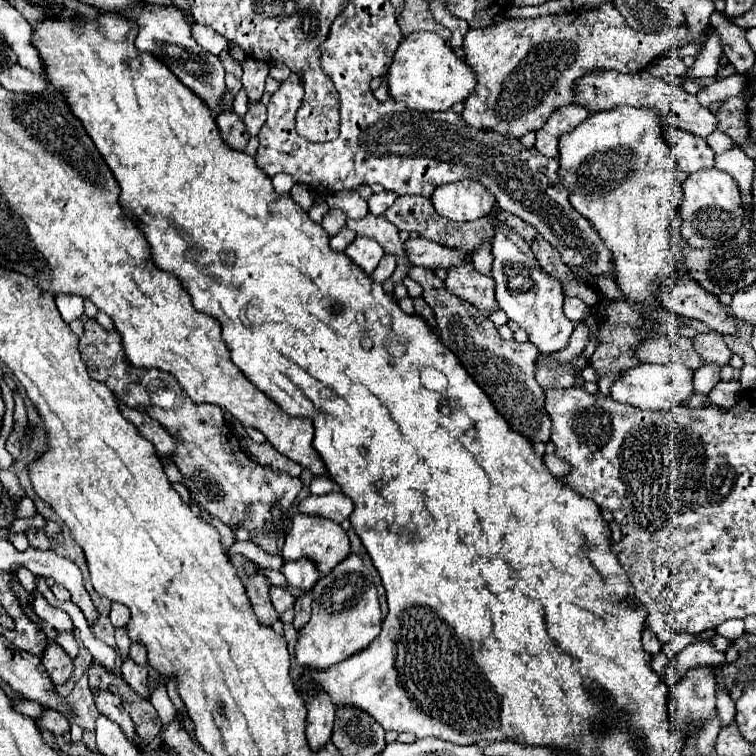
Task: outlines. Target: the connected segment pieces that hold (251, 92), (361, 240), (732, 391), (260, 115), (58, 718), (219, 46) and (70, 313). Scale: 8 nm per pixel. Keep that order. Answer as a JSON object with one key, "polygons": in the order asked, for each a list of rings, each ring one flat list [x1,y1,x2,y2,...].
{"polygons":[[[248,57,244,63,244,75,242,75,242,87,250,101,260,101,264,93,264,83,268,77,268,65,264,61,256,61,254,57]],[[356,237,354,243,350,243,344,251,360,269,364,269,368,275,378,267,384,249,370,237]],[[720,381,710,393,708,399,712,405,720,407,732,407,736,403,736,397,740,393,740,383,738,381]],[[252,103,248,107,248,113,242,117,246,123,246,131,248,135,258,135,260,127,266,123,266,107,262,103]],[[46,711,38,721,38,727,46,727,46,729,50,729,54,735,64,735,64,733,70,733,70,723,68,723,68,719,62,715,62,713,58,713,58,711]],[[200,23,192,25,192,37,196,39,196,43,206,49,212,55,220,55,226,47,228,47,228,39,220,37,220,33,216,33,214,29,208,29]],[[58,295,56,297,56,307,58,307,58,311,60,311,60,315,66,323,70,323,74,319,80,319,80,315,84,311,82,309,82,299,78,295]]]}

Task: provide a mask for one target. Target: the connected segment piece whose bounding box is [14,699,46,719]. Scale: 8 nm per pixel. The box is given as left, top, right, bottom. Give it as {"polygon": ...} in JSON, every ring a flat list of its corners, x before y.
{"polygon":[[14,699,14,705,20,709,20,713,30,715,32,719,40,717,40,715,46,711,46,709,44,709,44,705,38,705,38,703,34,703,34,701,22,701,22,699]]}

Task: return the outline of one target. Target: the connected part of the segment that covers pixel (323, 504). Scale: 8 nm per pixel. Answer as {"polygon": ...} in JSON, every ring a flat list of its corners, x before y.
{"polygon":[[332,491,328,495,308,495,296,507,298,513,326,517,336,523,346,519,352,513,352,509,354,509,354,505,352,505,350,497,344,497,344,493,340,493,340,491]]}

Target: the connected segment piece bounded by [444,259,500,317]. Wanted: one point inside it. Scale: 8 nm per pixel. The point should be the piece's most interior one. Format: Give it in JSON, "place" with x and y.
{"place":[463,280]}

